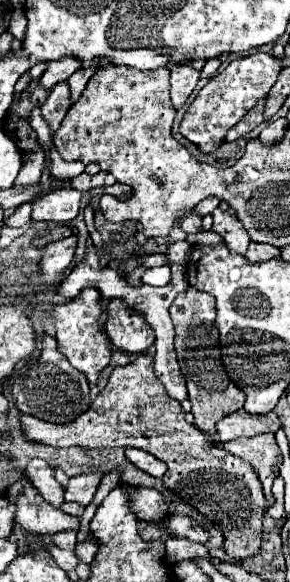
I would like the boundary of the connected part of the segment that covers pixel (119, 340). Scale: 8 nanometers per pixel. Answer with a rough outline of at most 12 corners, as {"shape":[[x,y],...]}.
{"shape":[[119,299],[109,301],[105,331],[125,353],[147,353],[151,327]]}

